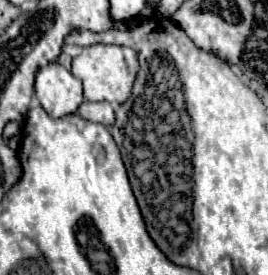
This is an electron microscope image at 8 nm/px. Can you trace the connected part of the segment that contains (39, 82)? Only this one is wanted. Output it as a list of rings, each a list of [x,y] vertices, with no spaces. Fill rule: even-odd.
[[[48,63],[34,77],[34,95],[50,117],[76,113],[82,103],[82,81],[58,63]]]

